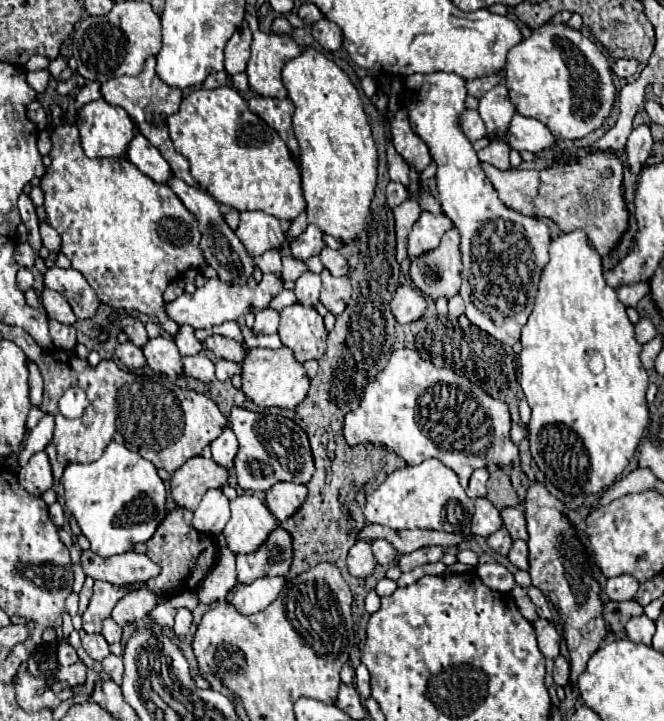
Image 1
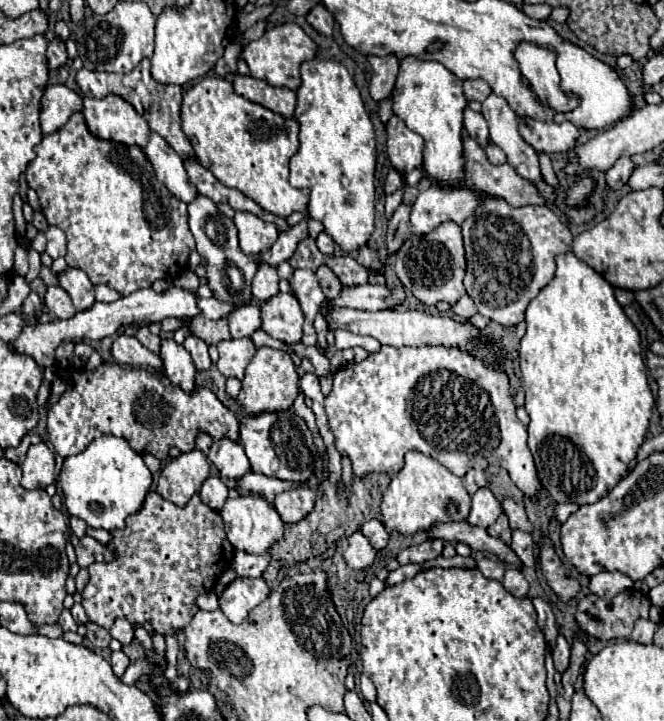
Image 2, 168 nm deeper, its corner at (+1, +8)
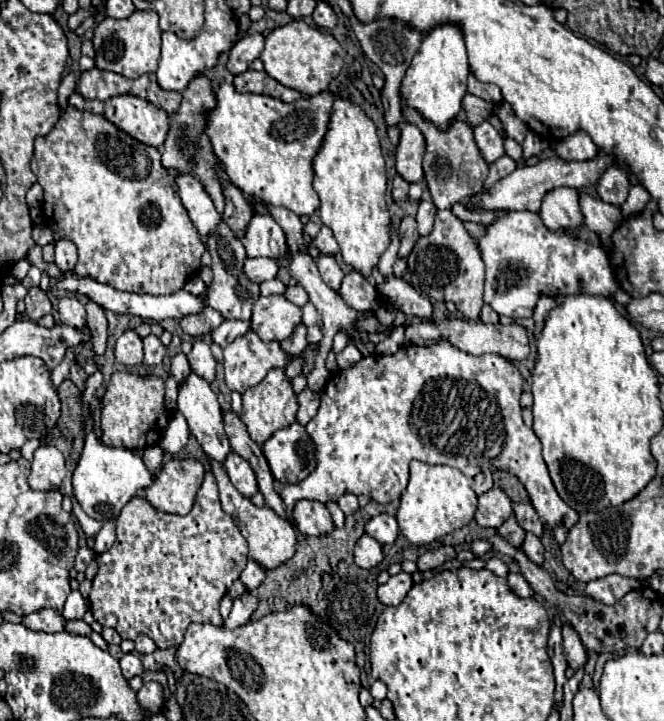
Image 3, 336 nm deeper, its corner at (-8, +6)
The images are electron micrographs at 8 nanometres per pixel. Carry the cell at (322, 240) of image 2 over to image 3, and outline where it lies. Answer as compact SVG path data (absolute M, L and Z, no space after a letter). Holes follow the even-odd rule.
M322 226L320 228L320 232L318 232L318 236L312 240L314 242L314 246L318 248L318 250L322 250L324 254L338 254L338 242L334 240L334 234L330 232L330 228L326 228L326 226Z

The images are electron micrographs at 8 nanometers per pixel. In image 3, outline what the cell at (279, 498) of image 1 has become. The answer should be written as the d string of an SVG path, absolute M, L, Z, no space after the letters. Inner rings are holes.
M298 500L292 510L292 520L298 532L306 536L322 536L332 530L328 508L324 504L318 504L316 500Z

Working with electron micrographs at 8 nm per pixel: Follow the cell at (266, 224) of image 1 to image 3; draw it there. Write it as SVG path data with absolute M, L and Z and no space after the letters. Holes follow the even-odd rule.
M264 214L252 216L242 236L242 244L246 248L248 258L258 258L258 256L284 258L288 254L282 228L270 216L264 216Z

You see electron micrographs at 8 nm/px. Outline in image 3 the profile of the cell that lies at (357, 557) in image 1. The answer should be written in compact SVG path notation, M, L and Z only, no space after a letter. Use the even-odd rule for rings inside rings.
M364 534L354 548L354 562L360 568L374 568L382 562L382 546L368 534Z

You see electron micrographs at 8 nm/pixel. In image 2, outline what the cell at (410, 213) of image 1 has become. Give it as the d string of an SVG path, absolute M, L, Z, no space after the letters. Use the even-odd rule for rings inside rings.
M401 204L393 218L389 220L389 228L387 228L387 252L389 254L395 254L401 244L405 242L405 238L411 234L409 230L409 212L411 212L411 206L409 204Z

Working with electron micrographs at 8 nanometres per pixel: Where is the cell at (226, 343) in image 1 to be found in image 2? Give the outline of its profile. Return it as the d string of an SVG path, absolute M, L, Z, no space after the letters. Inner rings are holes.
M199 314L199 316L191 318L189 330L191 330L191 334L195 334L201 340L205 340L207 344L217 344L221 340L229 340L227 318L207 320L207 318L201 318L201 314Z

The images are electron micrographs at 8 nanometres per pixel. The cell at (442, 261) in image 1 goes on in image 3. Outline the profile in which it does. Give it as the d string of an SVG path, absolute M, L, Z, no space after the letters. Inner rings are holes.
M440 210L436 214L432 234L420 238L406 258L410 284L424 296L442 302L454 302L466 320L476 320L482 308L482 284L484 284L484 262L480 258L474 238L466 232L464 222L458 220L452 210Z

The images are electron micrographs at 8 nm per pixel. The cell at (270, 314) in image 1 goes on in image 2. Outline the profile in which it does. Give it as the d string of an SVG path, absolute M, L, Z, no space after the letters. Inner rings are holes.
M241 306L229 314L229 332L231 338L251 336L261 326L259 306Z

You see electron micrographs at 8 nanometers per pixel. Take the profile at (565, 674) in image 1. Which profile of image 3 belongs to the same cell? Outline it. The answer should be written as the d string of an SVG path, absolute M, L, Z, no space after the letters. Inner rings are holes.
M568 624L562 626L562 636L564 636L566 662L572 670L578 670L586 662L586 650L584 650L584 646L582 646L582 642L572 626L568 626Z

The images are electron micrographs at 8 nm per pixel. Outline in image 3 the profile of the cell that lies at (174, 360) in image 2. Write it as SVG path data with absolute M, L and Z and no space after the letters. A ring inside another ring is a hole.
M194 370L184 378L184 382L178 386L178 400L176 400L176 410L184 414L190 432L196 436L196 440L200 442L200 446L204 448L204 452L216 460L222 462L228 454L230 454L230 444L228 438L224 434L224 426L222 426L222 410L218 406L218 398L212 392L210 384L206 380L202 380L202 376L198 376Z

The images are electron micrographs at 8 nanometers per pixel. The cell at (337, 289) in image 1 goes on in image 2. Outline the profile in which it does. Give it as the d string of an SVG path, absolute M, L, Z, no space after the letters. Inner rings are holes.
M319 266L317 268L317 280L319 280L319 286L321 286L321 290L323 290L323 294L327 296L327 298L337 298L337 294L341 292L341 282L339 282L339 278L331 272L331 268L327 268L327 266Z

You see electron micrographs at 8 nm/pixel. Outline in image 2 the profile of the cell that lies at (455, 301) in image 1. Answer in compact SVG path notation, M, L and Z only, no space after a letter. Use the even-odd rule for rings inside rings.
M465 294L455 306L453 306L453 312L457 314L457 316L461 316L461 318L465 318L465 320L469 320L471 316L475 316L477 314L477 308L475 308L475 302Z

